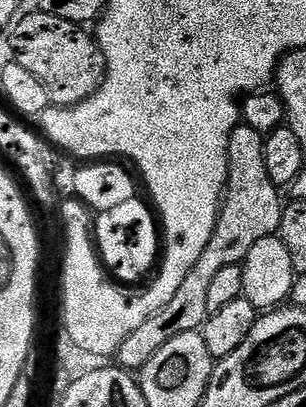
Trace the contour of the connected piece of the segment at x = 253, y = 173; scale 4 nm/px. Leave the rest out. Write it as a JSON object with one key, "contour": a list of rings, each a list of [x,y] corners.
{"contour":[[[240,124],[232,132],[228,140],[228,160],[230,161],[230,179],[226,182],[226,193],[222,199],[222,208],[218,223],[212,232],[212,240],[208,240],[208,248],[196,260],[196,268],[184,276],[184,284],[180,284],[176,296],[168,300],[168,304],[156,316],[144,320],[124,344],[120,344],[116,355],[117,365],[131,372],[141,371],[142,367],[176,336],[193,330],[201,331],[203,324],[210,317],[208,312],[208,291],[216,272],[229,266],[241,266],[242,261],[256,243],[265,238],[273,238],[280,228],[280,216],[284,198],[281,198],[280,187],[272,184],[272,176],[268,176],[268,167],[264,164],[265,137],[256,128]]]}

